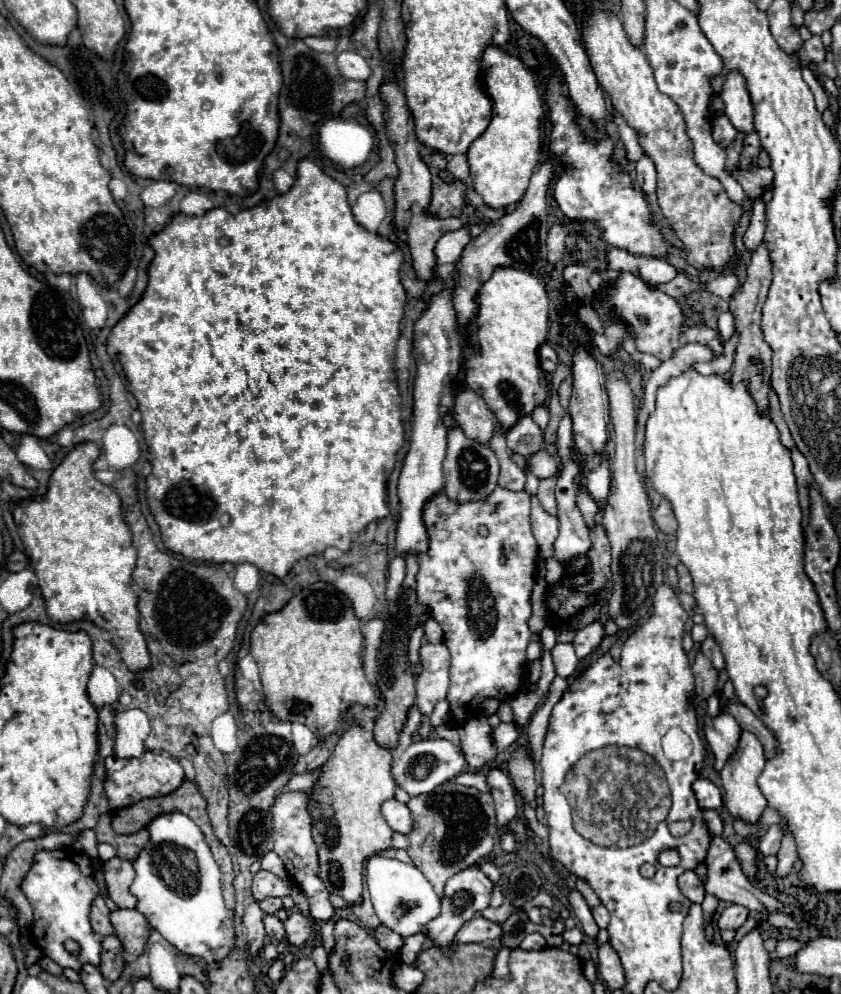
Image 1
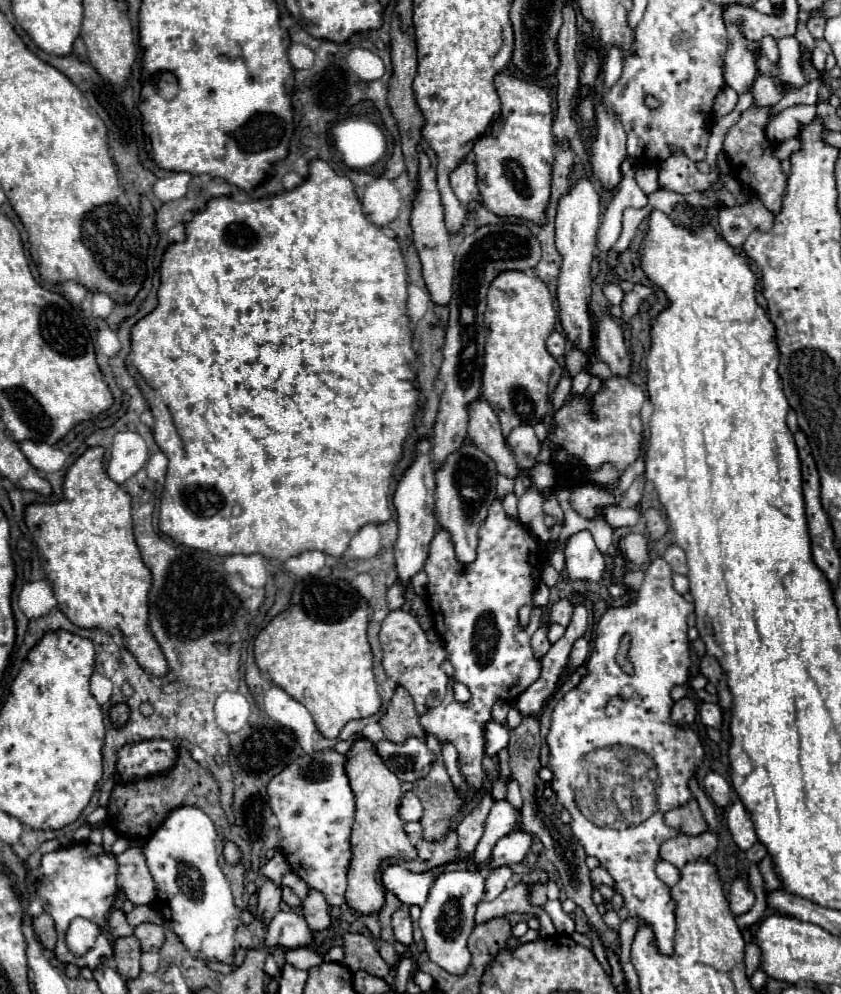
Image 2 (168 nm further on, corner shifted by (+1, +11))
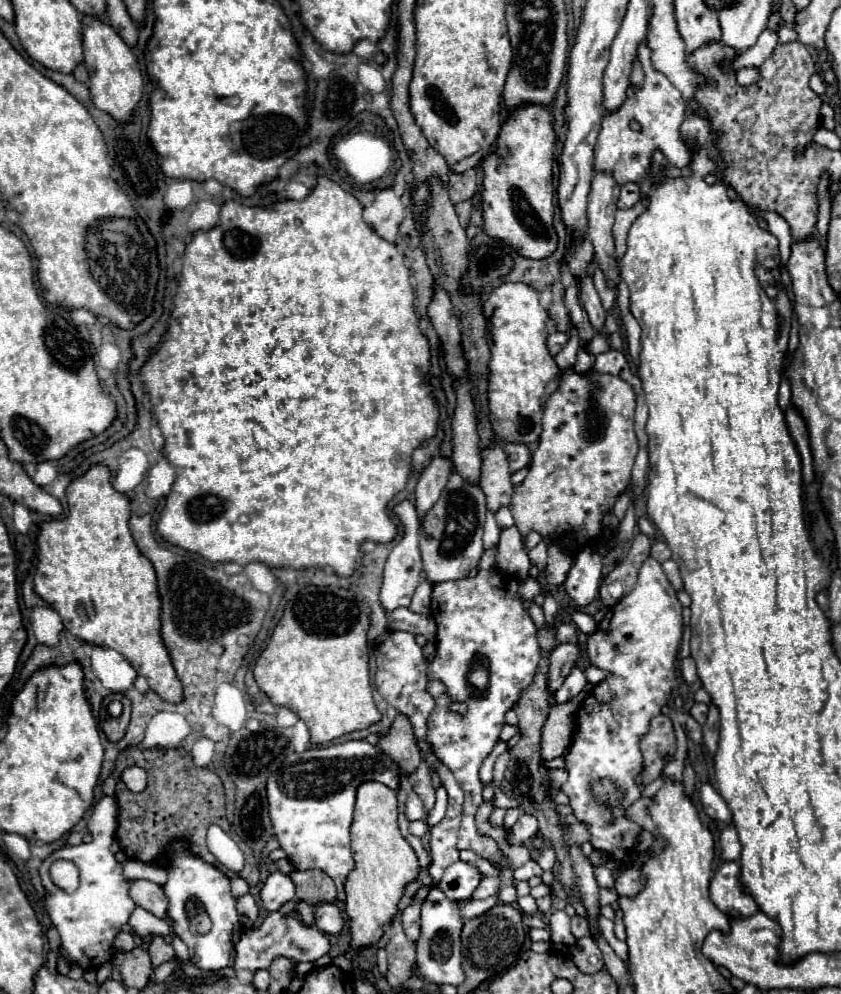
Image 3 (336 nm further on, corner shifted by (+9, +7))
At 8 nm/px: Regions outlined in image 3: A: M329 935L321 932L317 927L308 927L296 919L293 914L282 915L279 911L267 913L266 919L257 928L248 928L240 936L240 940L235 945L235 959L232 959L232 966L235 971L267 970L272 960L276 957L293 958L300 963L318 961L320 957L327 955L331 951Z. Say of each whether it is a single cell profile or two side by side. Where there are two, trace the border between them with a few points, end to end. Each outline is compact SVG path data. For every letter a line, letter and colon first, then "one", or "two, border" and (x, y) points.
A: one

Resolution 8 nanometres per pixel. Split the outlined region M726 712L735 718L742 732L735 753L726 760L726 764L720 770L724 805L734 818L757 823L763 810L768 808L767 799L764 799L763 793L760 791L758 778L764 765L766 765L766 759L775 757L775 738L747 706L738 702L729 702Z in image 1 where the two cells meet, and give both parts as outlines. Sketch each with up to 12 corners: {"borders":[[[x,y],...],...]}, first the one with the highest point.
{"borders":[[[729,702],[726,712],[742,730],[757,736],[766,759],[775,757],[775,738],[751,709]],[[742,730],[720,770],[724,805],[757,823],[768,808],[758,785],[766,756]]]}

